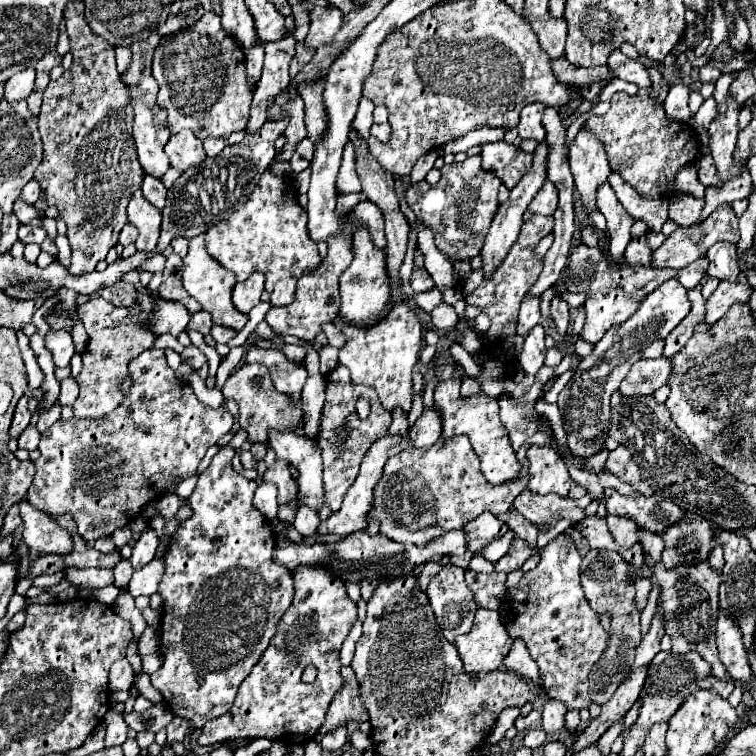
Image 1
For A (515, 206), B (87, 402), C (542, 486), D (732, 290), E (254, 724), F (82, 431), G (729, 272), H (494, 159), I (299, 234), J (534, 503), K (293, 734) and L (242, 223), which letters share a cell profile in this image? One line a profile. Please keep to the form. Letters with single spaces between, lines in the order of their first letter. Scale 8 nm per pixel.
A
B
C
D
E K
F
G
H
I L
J

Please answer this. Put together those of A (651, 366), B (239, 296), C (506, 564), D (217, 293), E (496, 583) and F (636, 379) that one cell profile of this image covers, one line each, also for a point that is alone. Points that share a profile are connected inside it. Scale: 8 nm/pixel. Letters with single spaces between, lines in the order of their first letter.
A F
B
C
D
E

